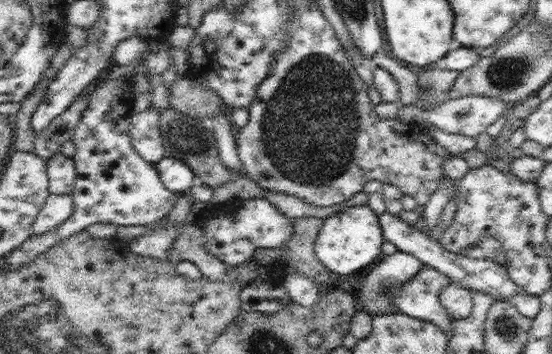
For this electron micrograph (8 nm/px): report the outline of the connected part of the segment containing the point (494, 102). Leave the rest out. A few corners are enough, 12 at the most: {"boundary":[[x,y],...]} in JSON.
{"boundary":[[494,96],[449,99],[431,110],[398,106],[406,123],[476,139],[505,105]]}

